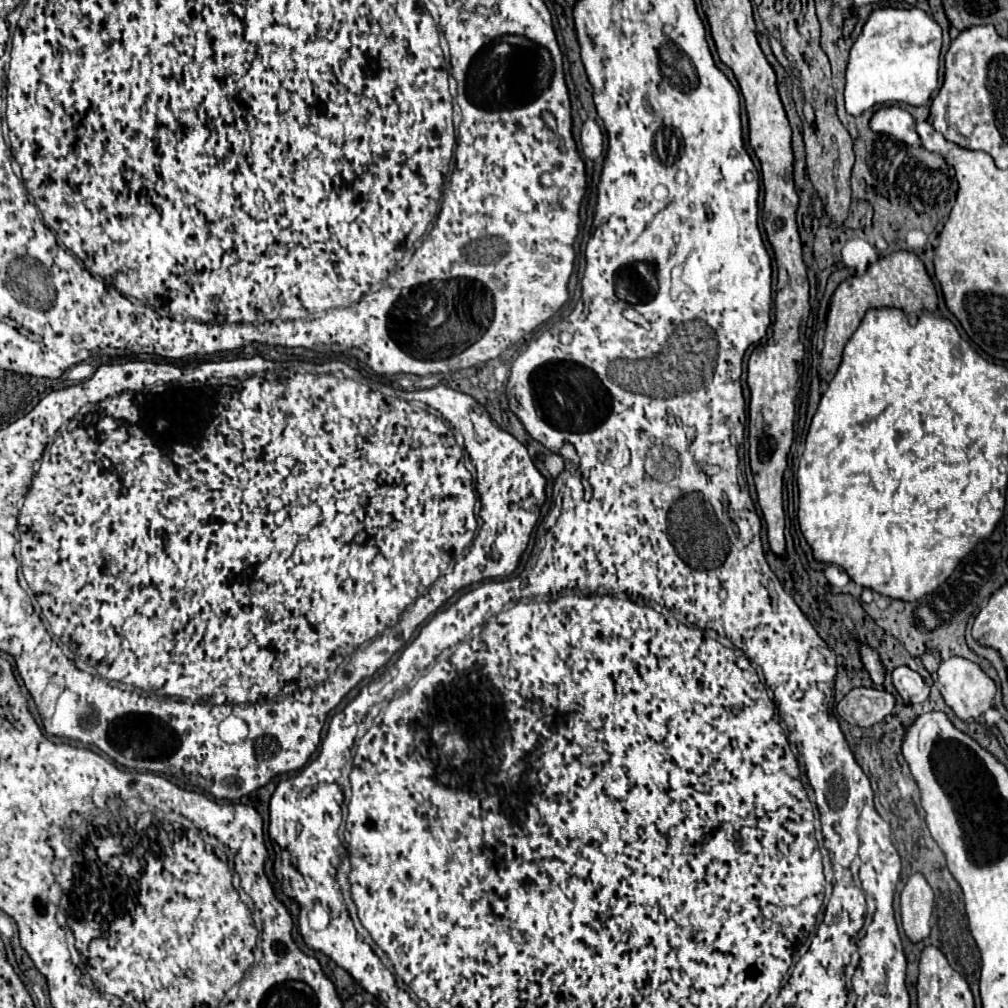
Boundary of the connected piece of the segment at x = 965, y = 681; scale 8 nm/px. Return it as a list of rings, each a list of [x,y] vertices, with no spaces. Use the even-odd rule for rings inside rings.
[[[951,657],[947,661],[943,661],[939,665],[939,683],[941,683],[941,697],[945,701],[947,707],[953,709],[953,713],[961,719],[961,721],[971,721],[977,719],[979,715],[983,715],[995,697],[995,683],[971,661],[961,659],[961,657]]]

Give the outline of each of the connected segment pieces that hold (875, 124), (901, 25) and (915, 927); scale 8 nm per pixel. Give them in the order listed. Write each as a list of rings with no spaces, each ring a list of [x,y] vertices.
[[[889,105],[889,107],[877,109],[869,121],[869,127],[871,131],[893,135],[895,139],[907,145],[919,145],[919,135],[915,133],[915,121],[901,107]]]
[[[917,7],[875,9],[851,47],[845,87],[847,113],[861,115],[883,103],[929,103],[939,81],[939,55],[941,27],[925,11]]]
[[[911,875],[901,891],[901,921],[903,931],[911,943],[929,937],[933,911],[933,891],[923,875]]]

